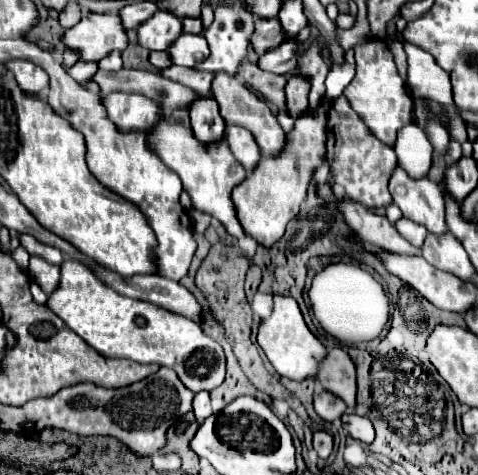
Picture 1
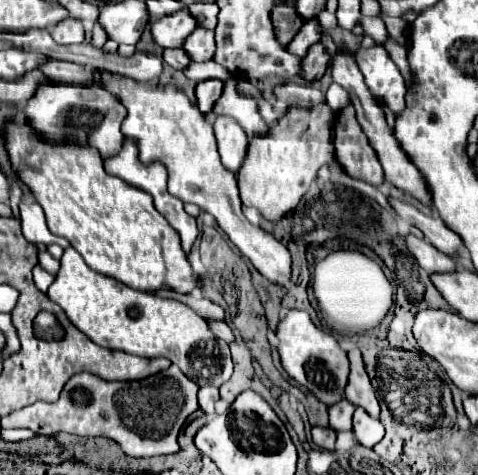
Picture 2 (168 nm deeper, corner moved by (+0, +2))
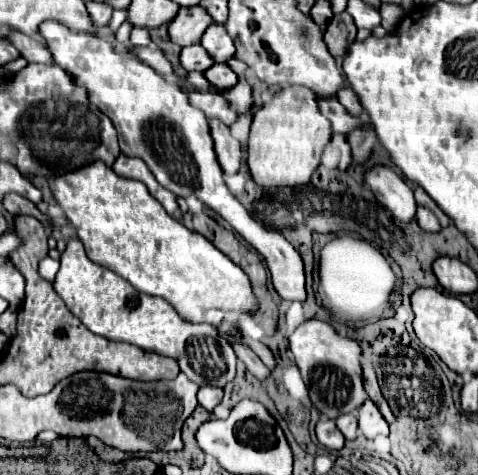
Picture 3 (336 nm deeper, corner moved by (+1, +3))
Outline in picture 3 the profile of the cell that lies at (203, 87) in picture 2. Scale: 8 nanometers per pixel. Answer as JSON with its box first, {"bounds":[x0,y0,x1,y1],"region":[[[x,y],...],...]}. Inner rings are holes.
{"bounds":[204,64,238,90],"region":[[[214,64],[212,68],[208,68],[206,72],[204,72],[204,78],[214,86],[214,88],[218,88],[218,90],[228,90],[228,88],[232,88],[234,84],[236,84],[236,80],[238,80],[238,76],[226,66],[226,64]]]}

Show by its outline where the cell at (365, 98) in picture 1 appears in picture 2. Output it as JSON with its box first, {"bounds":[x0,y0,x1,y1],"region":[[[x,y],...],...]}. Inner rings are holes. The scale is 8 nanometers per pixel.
{"bounds":[355,45,407,113],"region":[[[375,45],[371,49],[359,49],[355,61],[365,77],[365,83],[373,89],[373,97],[383,99],[393,113],[399,113],[405,105],[407,89],[405,79],[391,61],[389,53],[381,45]]]}

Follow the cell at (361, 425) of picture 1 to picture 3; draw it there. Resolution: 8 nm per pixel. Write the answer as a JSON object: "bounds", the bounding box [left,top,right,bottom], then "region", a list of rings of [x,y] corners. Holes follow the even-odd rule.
{"bounds":[358,400,388,440],"region":[[[366,400],[358,408],[358,426],[360,426],[362,434],[370,440],[388,438],[388,422],[380,416],[378,408],[370,400]]]}

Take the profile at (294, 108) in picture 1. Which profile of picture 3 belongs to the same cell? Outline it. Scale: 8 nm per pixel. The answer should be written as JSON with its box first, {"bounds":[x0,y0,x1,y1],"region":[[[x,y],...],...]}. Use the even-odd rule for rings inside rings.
{"bounds":[324,12,356,58],"region":[[[346,12],[336,14],[324,32],[324,42],[334,58],[342,56],[346,48],[354,42],[354,38],[356,38],[356,26],[352,22],[352,16],[348,16]]]}

